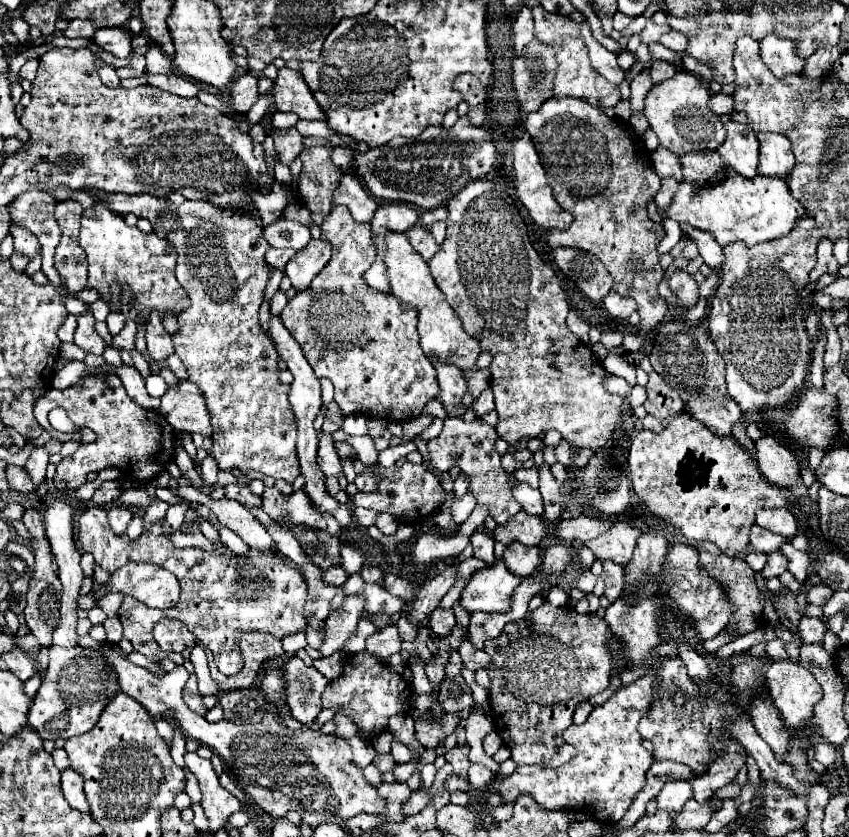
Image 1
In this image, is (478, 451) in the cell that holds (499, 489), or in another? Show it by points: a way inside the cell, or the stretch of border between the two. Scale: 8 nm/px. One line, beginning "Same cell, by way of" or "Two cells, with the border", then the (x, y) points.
Same cell, by way of (481, 477), (484, 468)

